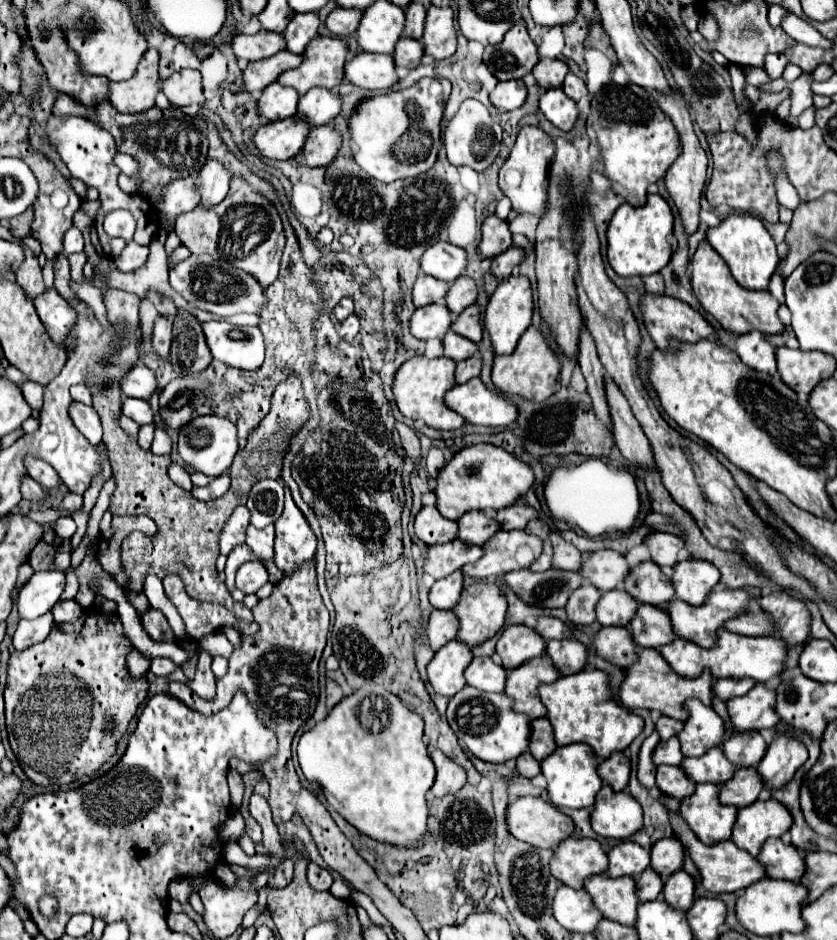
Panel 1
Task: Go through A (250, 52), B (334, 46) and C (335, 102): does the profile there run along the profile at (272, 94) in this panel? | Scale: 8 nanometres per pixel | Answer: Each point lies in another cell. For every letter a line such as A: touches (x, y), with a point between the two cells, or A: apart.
A: apart
B: touches (289, 86)
C: touches (297, 105)

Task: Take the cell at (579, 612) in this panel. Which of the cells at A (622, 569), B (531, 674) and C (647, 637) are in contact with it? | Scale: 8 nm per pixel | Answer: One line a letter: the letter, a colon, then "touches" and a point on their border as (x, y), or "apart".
A: touches (595, 586)
B: apart
C: apart

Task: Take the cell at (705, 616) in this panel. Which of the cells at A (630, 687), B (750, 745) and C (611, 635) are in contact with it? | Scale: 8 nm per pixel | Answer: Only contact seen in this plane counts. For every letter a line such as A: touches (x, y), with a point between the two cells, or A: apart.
A: apart
B: apart
C: apart

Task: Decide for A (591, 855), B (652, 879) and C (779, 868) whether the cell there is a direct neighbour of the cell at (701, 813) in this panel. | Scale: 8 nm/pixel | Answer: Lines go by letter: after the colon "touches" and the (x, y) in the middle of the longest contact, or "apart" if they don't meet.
A: apart
B: apart
C: apart

